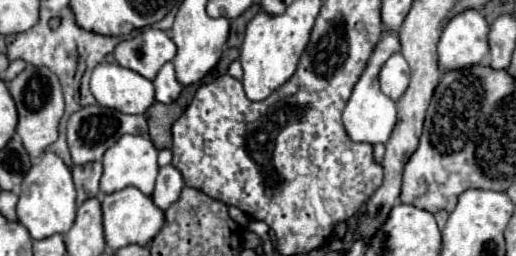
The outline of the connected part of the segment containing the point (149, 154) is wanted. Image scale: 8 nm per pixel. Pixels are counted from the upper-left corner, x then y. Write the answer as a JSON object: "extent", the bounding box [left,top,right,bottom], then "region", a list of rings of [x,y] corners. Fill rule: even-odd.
{"extent":[100,136,158,194],"region":[[[122,136],[104,154],[104,160],[102,160],[104,172],[102,172],[102,178],[100,178],[100,190],[104,194],[112,194],[112,192],[118,192],[126,186],[134,186],[142,194],[152,194],[154,180],[156,180],[156,174],[158,174],[156,156],[158,156],[158,150],[154,148],[154,144],[148,138],[144,138],[144,136]]]}

